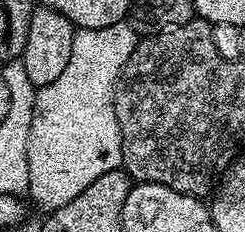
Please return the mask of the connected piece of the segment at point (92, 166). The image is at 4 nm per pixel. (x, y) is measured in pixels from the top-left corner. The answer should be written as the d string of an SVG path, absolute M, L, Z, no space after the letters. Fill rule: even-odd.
M126 20L108 24L108 28L75 29L72 52L68 55L64 72L60 72L59 78L52 80L52 84L37 87L32 132L28 132L28 198L42 212L64 208L68 200L76 200L76 196L80 196L88 184L100 180L104 172L112 172L122 166L122 137L120 124L116 120L114 87L138 39L139 35L134 33Z

